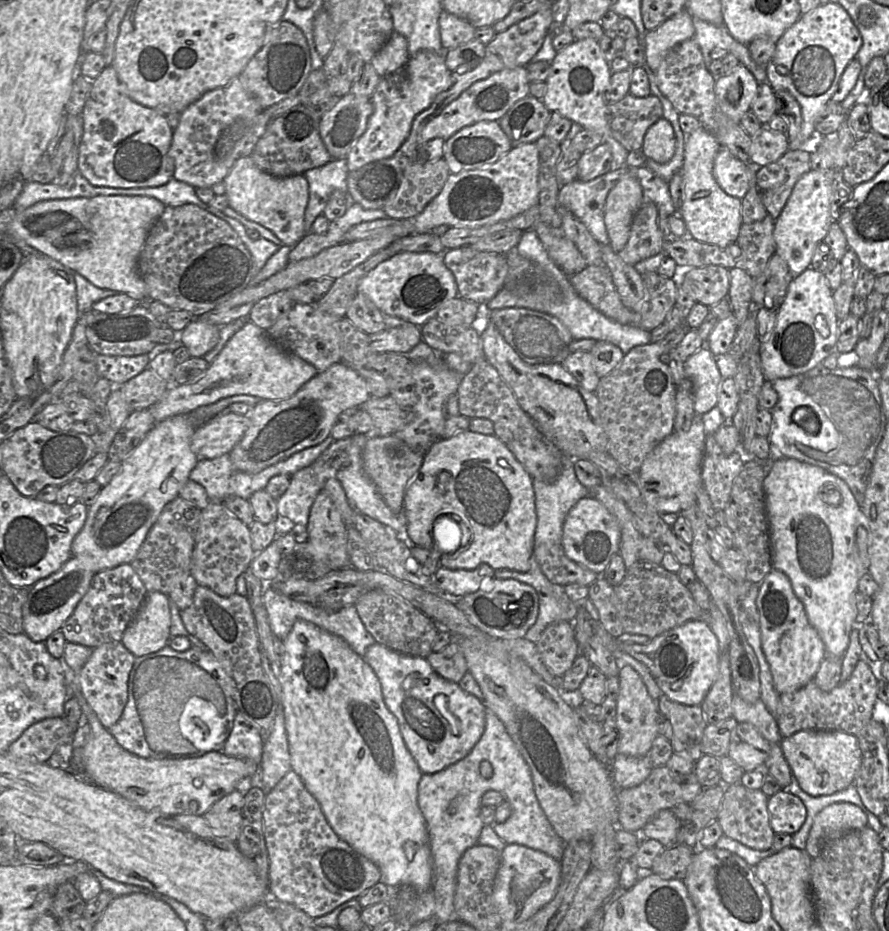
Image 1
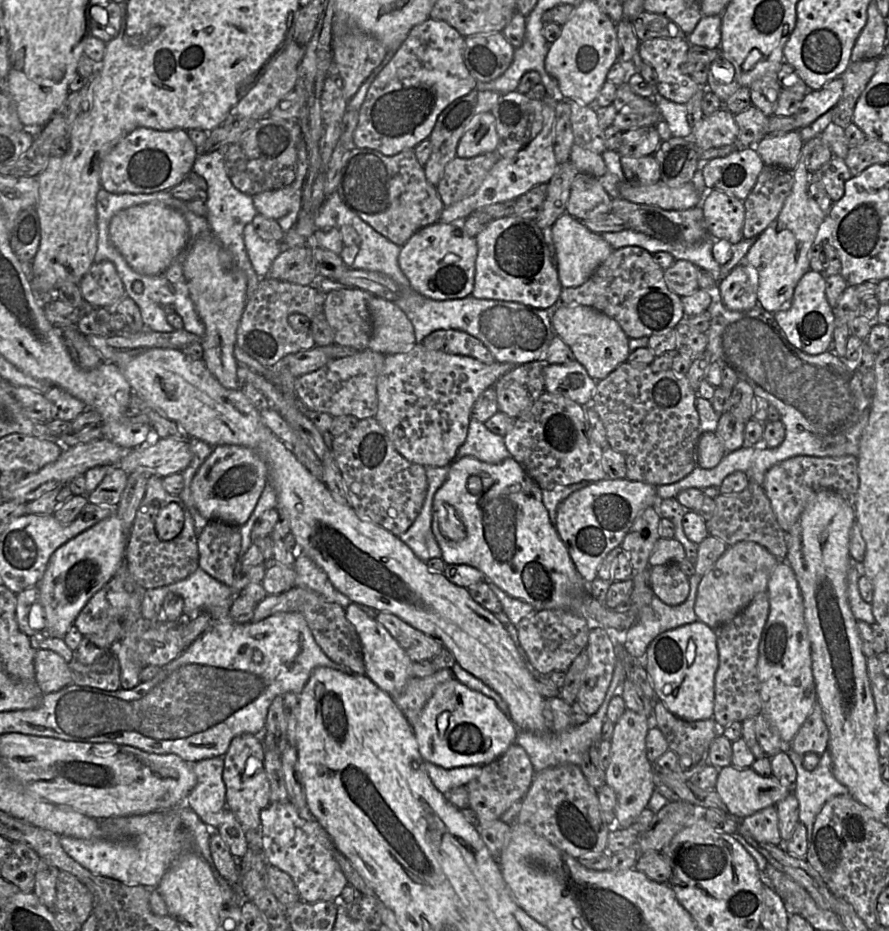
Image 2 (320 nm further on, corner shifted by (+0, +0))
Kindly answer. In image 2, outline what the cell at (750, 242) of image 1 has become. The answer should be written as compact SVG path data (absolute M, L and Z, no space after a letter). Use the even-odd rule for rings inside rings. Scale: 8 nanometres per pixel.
M763 166L756 183L743 200L744 239L756 238L777 218L792 185L792 171L777 166Z

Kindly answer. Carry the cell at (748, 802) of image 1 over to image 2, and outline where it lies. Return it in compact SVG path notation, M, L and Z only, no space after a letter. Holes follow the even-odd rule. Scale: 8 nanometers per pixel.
M776 805L769 806L745 817L739 823L740 827L747 829L756 840L776 846L782 845Z

